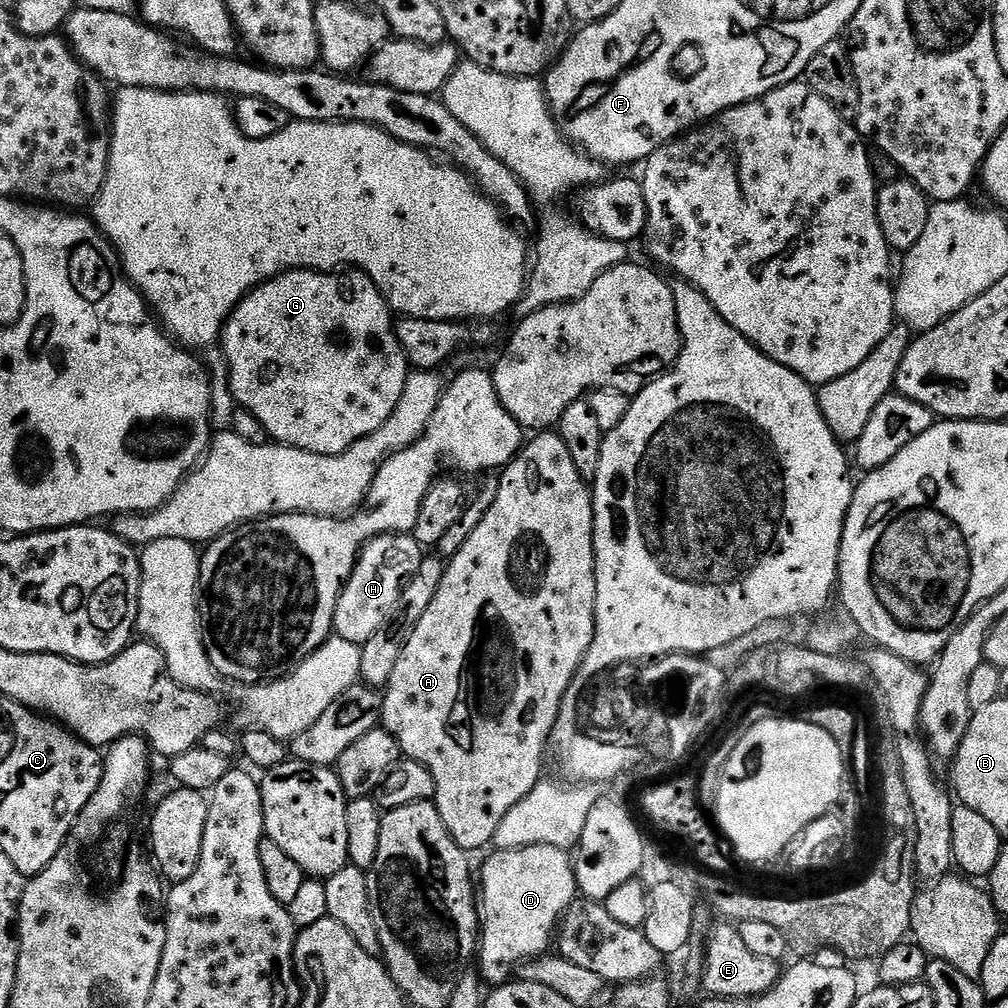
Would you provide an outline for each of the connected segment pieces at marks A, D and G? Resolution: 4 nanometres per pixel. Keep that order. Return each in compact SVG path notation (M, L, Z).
M544 430L533 436L536 437L533 440L531 437L524 447L516 453L513 460L508 463L508 467L499 473L498 498L494 498L494 506L490 506L490 510L486 510L486 518L482 518L482 522L478 522L474 534L470 534L470 538L466 538L466 542L462 542L462 550L458 550L458 554L454 554L447 561L442 586L438 586L438 594L434 594L434 602L430 602L430 606L426 606L426 614L422 614L422 618L418 618L418 626L414 626L414 630L402 650L402 658L398 658L398 666L394 666L394 674L390 674L390 682L383 693L384 715L382 717L382 727L396 739L401 753L407 759L418 762L422 766L426 766L426 770L430 770L430 775L434 777L434 803L438 814L442 818L442 826L446 826L450 838L454 838L457 846L463 852L469 854L475 854L479 848L484 848L487 844L491 845L498 834L498 826L502 826L502 818L506 818L509 810L514 806L518 806L518 802L522 802L522 798L526 798L526 794L530 794L530 790L534 790L534 786L540 783L542 779L540 771L544 768L544 760L546 764L548 739L554 730L554 722L560 718L560 707L564 701L566 690L572 685L573 678L579 672L580 663L584 661L586 654L590 650L590 642L594 642L594 630L596 629L596 555L594 554L594 538L592 537L594 514L592 513L590 484L589 481L582 478L582 474L578 474L578 466L574 466L574 458L570 458L570 450L566 450L566 442L562 442L559 434L552 430Z
M535 844L525 848L505 848L493 851L493 856L478 872L478 896L482 901L482 927L478 941L478 975L485 985L499 986L513 979L519 965L543 956L553 947L560 917L577 899L574 860L565 849L558 846Z
M294 268L291 272L275 276L265 284L259 284L245 296L244 301L233 310L228 321L224 323L222 351L224 360L228 363L228 385L232 387L232 397L237 405L250 410L250 414L254 414L254 418L258 418L258 422L266 426L269 437L275 443L283 444L285 448L297 448L323 456L342 454L350 446L354 446L354 442L366 438L366 434L374 434L374 430L378 430L378 426L382 426L382 422L386 422L386 418L394 414L394 406L398 406L402 398L402 389L406 387L406 378L410 371L408 359L394 331L392 309L384 301L384 296L376 288L376 283L359 270L314 272L311 268Z

